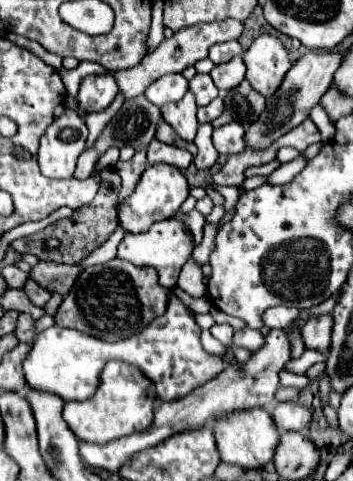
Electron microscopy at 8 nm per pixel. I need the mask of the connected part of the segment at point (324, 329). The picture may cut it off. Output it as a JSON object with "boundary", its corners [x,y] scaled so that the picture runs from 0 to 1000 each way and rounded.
{"boundary":[[[878,655],[856,680],[856,701],[873,726],[929,730],[941,701],[941,655]]]}

